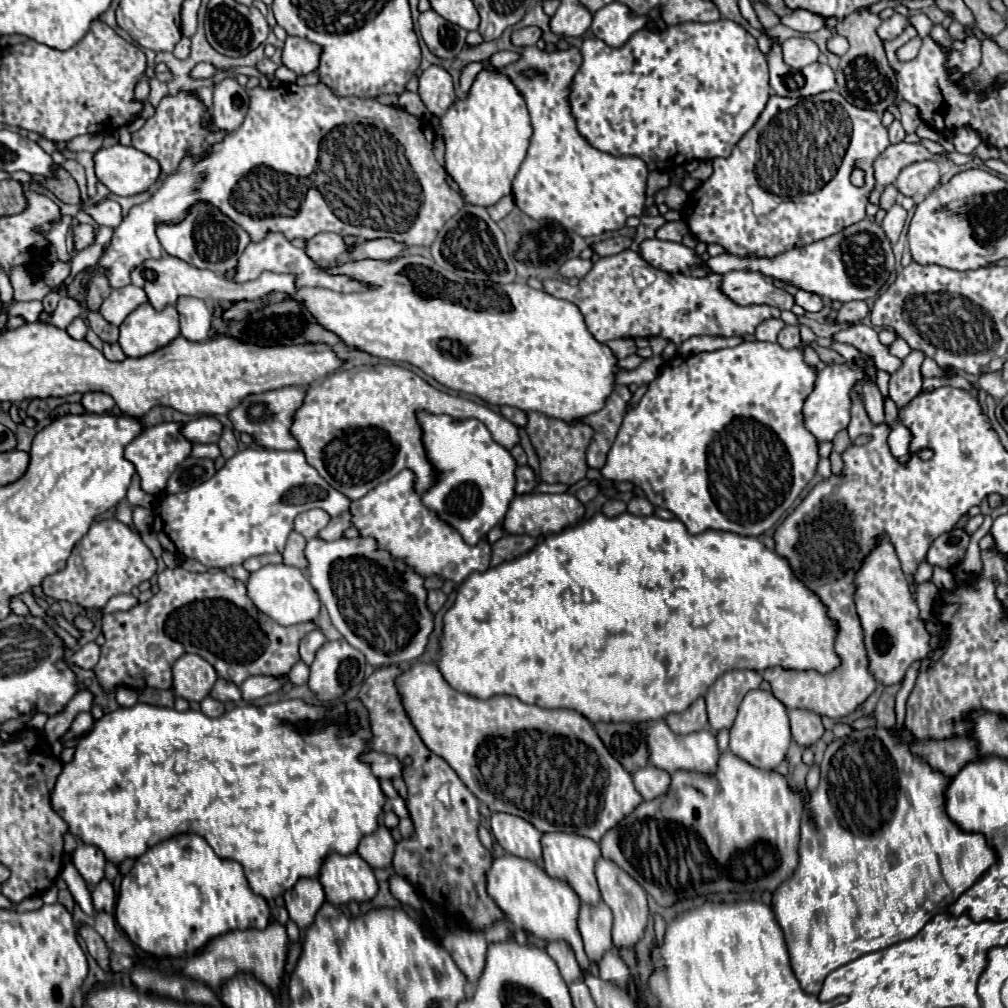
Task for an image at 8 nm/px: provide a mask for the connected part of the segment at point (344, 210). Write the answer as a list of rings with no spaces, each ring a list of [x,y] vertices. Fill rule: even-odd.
[[[322,82],[316,86],[298,86],[298,84],[284,84],[284,86],[290,86],[290,90],[288,88],[262,88],[262,86],[252,88],[250,108],[248,108],[248,114],[242,126],[236,132],[226,134],[224,140],[210,144],[204,156],[186,154],[180,166],[158,184],[152,198],[144,204],[136,204],[128,212],[122,224],[114,230],[108,248],[98,258],[100,272],[108,272],[110,288],[128,286],[132,268],[138,268],[148,258],[160,258],[162,250],[156,238],[158,224],[160,222],[178,224],[180,220],[184,220],[184,216],[188,216],[190,208],[198,202],[208,202],[220,212],[224,212],[230,220],[242,226],[250,234],[252,240],[262,240],[268,232],[282,232],[288,240],[294,240],[294,238],[310,240],[312,236],[320,232],[336,232],[336,234],[346,236],[348,234],[346,224],[350,224],[354,226],[354,236],[358,240],[392,238],[404,244],[432,246],[440,228],[464,206],[464,202],[462,202],[462,196],[450,188],[450,184],[446,182],[444,168],[434,158],[432,142],[436,134],[430,122],[416,118],[398,106],[382,106],[376,100],[336,96]],[[264,168],[298,178],[312,174],[310,182],[314,188],[307,191],[304,202],[300,204],[300,208],[296,208],[292,216],[286,216],[282,212],[274,214],[274,194],[266,192],[262,186]],[[254,172],[256,172],[256,178],[252,180],[256,180],[258,188],[252,188],[252,184],[246,188],[248,176]],[[252,202],[254,206],[258,206],[258,214],[250,212]]]

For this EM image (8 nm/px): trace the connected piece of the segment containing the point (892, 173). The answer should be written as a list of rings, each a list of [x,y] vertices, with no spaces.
[[[900,142],[894,146],[888,146],[876,160],[874,160],[874,178],[878,186],[888,186],[892,184],[900,170],[910,166],[912,162],[920,162],[920,160],[942,160],[940,156],[930,154],[924,146],[920,144],[908,144],[908,142]]]

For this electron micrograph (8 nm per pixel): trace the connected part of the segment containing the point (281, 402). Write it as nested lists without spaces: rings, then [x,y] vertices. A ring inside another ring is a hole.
[[[278,388],[272,392],[262,392],[256,396],[246,396],[240,406],[236,406],[228,416],[238,432],[246,432],[254,438],[254,442],[262,448],[272,450],[300,450],[296,440],[292,440],[290,426],[292,416],[296,414],[296,408],[304,402],[306,388]]]

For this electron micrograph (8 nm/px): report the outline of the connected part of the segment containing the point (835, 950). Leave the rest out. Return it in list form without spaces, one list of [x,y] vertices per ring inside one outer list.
[[[876,726],[876,728],[854,730],[852,734],[828,744],[824,758],[820,762],[820,784],[810,794],[810,798],[804,806],[806,810],[804,810],[804,818],[802,818],[802,838],[800,838],[800,850],[798,850],[800,862],[798,862],[794,874],[776,888],[774,900],[772,900],[774,916],[776,916],[778,924],[782,926],[786,942],[788,942],[790,962],[792,962],[794,974],[796,974],[804,992],[818,994],[822,984],[824,984],[824,978],[832,970],[836,970],[836,968],[840,968],[840,966],[844,966],[844,964],[848,964],[848,962],[852,962],[864,954],[888,948],[892,944],[908,940],[908,938],[914,938],[932,916],[948,910],[970,886],[976,884],[976,880],[992,864],[996,864],[996,850],[988,844],[986,836],[976,834],[976,832],[964,832],[946,814],[946,796],[944,794],[948,790],[948,780],[950,778],[946,774],[942,774],[940,770],[934,770],[926,760],[916,756],[910,750],[908,742],[900,734],[892,732],[890,728],[878,728]]]

